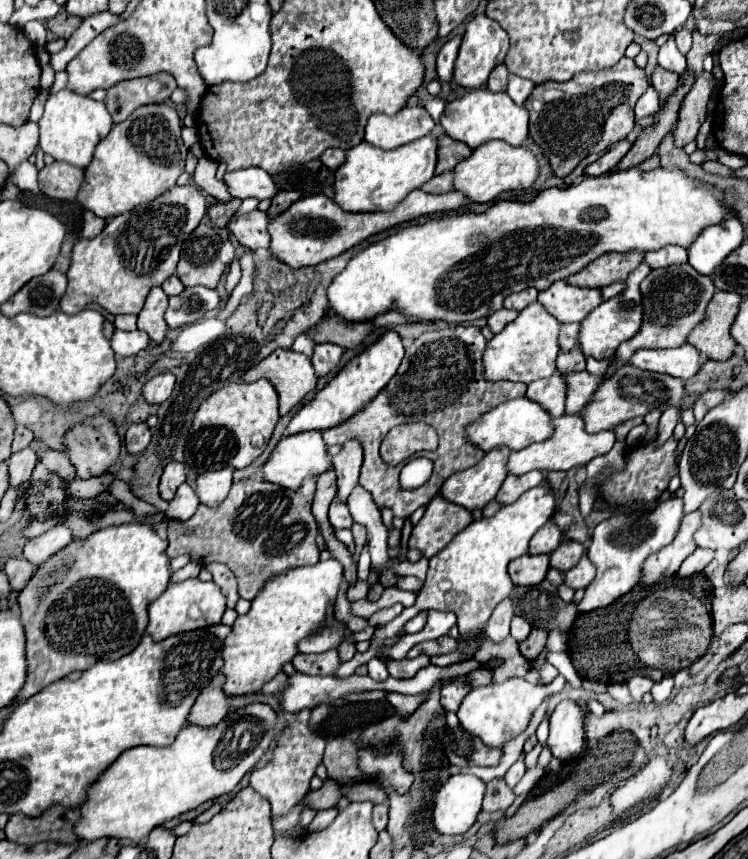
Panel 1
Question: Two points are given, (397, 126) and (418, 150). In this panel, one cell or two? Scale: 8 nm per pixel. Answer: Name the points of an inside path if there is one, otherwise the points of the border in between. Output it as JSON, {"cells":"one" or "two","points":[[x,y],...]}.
{"cells":"two","points":[[364,140],[380,149],[392,150],[412,143],[412,141],[417,141],[426,135],[436,133]]}

